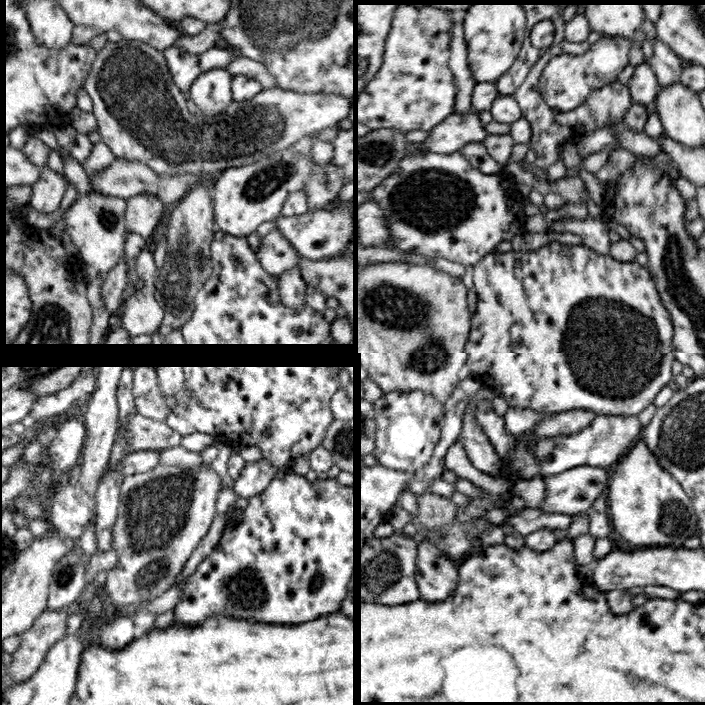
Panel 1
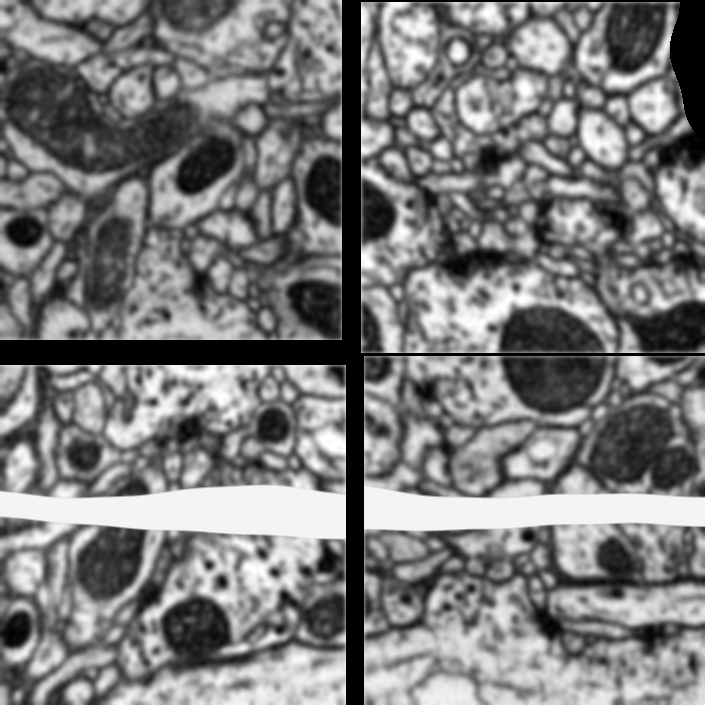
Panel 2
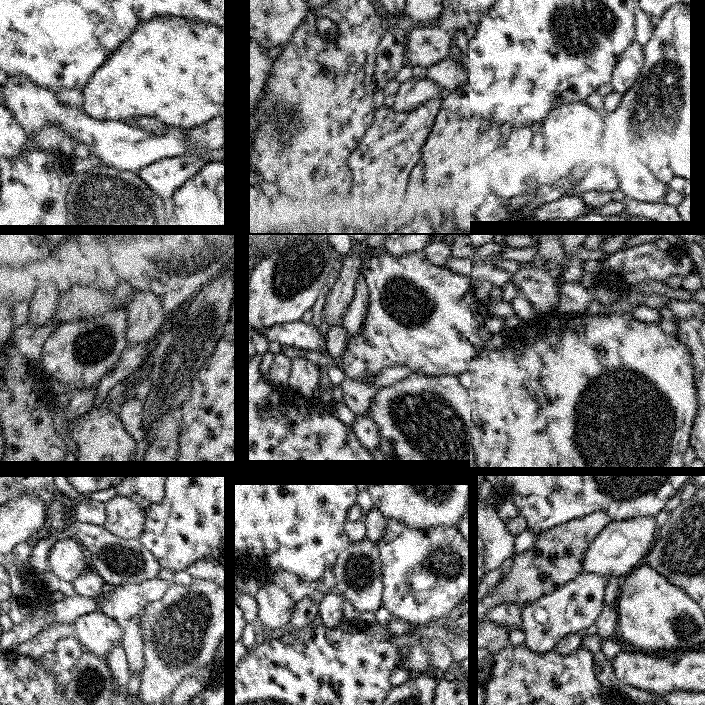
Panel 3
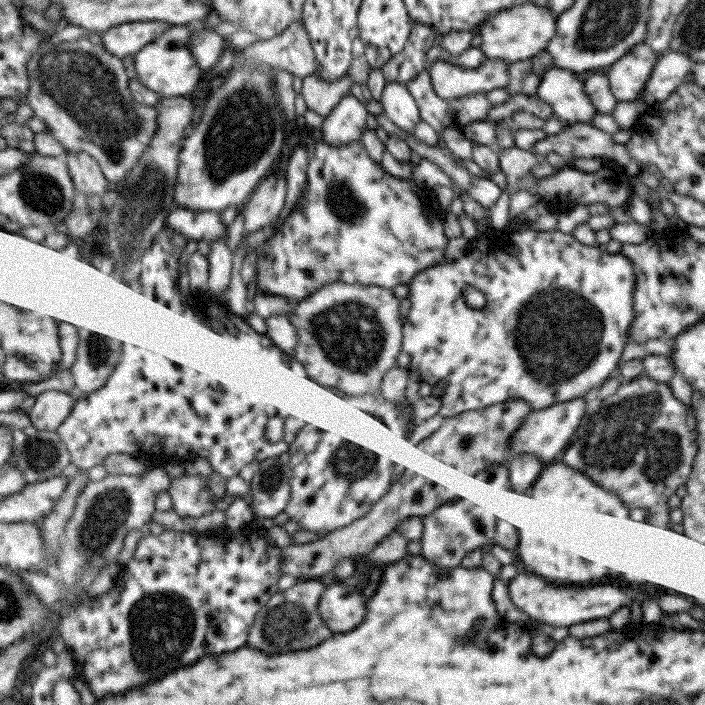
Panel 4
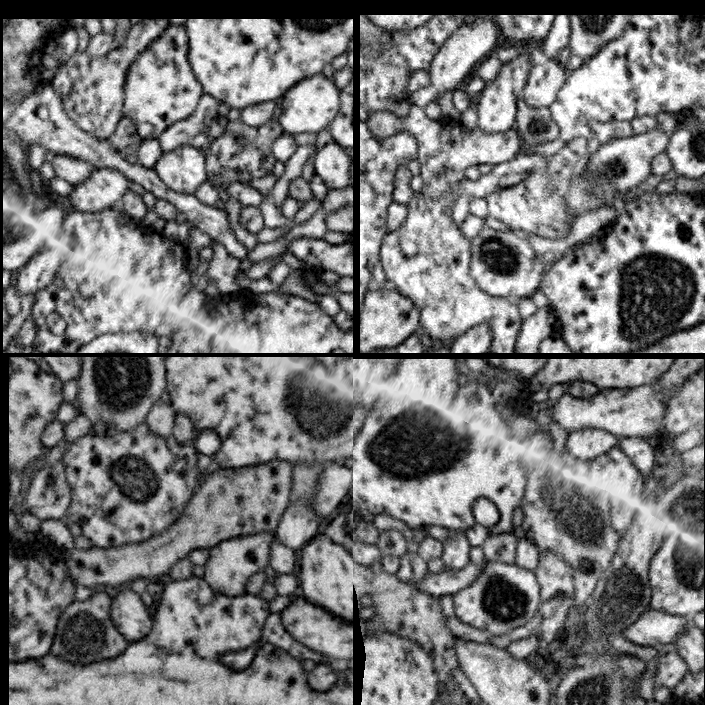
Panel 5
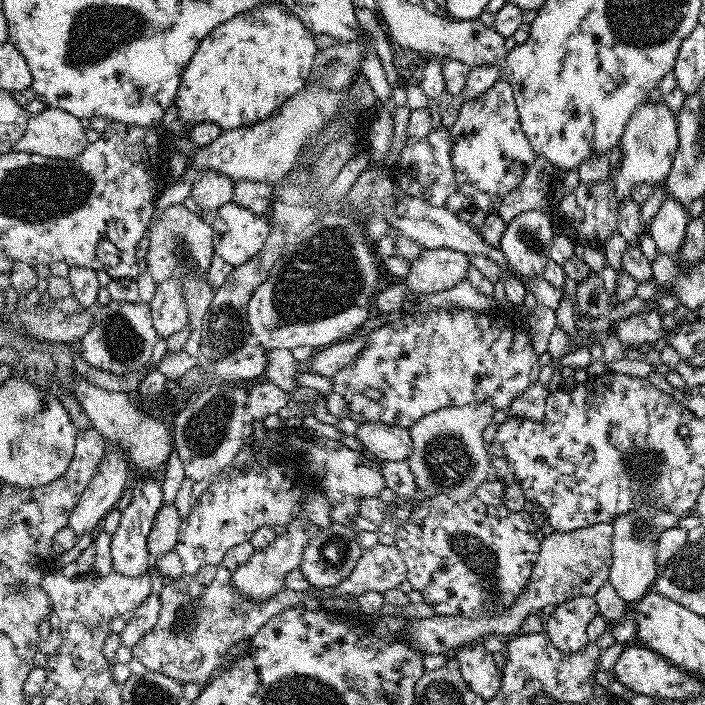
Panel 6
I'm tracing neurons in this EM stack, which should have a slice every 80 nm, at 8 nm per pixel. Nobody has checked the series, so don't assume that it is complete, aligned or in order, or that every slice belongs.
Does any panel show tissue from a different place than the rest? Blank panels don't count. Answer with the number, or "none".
none

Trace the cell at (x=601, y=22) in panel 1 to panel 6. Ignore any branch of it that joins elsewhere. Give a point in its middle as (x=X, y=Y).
(x=650, y=144)

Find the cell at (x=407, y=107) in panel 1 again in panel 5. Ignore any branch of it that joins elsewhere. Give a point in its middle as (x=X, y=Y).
(x=94, y=91)

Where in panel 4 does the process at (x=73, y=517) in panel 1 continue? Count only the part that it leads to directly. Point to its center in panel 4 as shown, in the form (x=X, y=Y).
(x=18, y=545)

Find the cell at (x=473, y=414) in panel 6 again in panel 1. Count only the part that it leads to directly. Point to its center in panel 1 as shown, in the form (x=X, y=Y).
(x=412, y=333)

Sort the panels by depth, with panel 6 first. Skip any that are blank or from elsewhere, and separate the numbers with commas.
6, 5, 4, 3, 2, 1

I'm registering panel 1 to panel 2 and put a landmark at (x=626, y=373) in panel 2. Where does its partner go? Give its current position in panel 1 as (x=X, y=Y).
(x=691, y=359)

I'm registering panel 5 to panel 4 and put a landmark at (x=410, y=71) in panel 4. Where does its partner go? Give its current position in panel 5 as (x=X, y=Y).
(x=198, y=138)

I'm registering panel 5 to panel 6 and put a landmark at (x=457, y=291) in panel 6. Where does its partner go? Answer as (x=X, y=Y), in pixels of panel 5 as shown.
(x=108, y=210)

